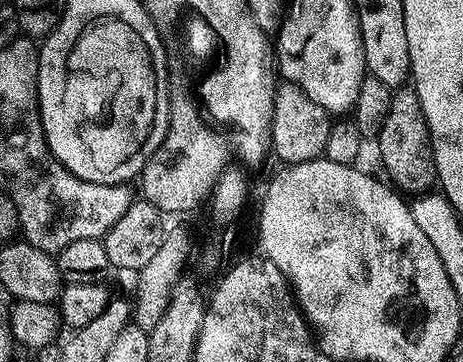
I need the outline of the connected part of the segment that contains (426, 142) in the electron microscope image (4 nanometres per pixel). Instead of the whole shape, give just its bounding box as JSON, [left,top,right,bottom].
[378,85,436,193]

